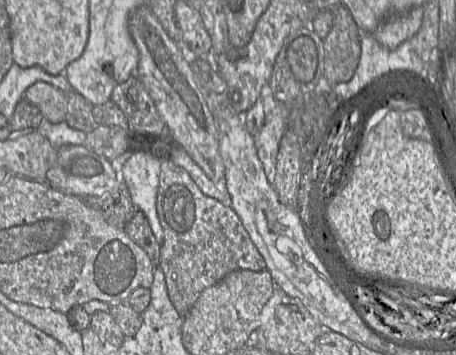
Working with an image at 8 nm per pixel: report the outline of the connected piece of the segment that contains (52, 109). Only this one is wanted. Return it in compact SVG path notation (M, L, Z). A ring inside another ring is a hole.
M36 82L24 93L24 100L37 106L43 117L52 123L65 122L67 115L66 93L46 82Z

